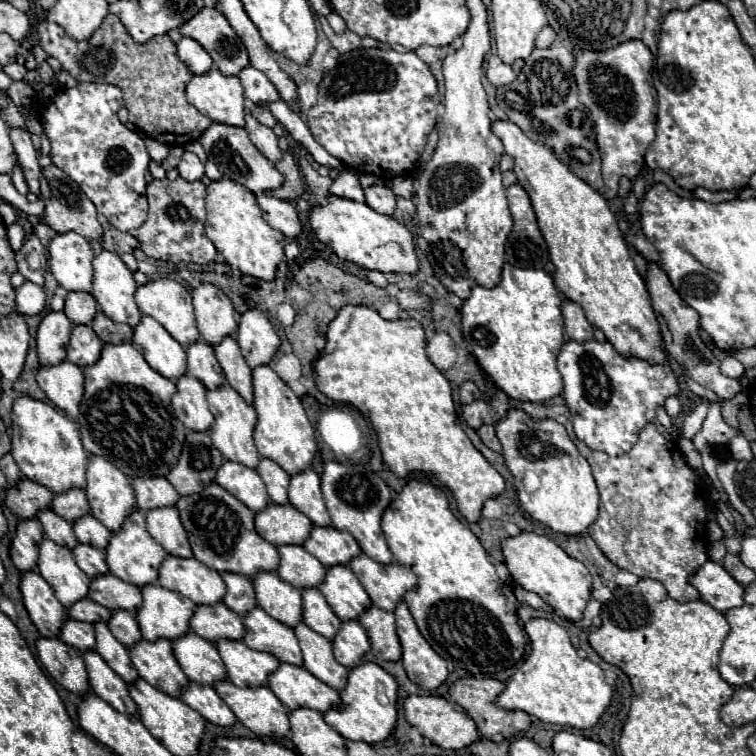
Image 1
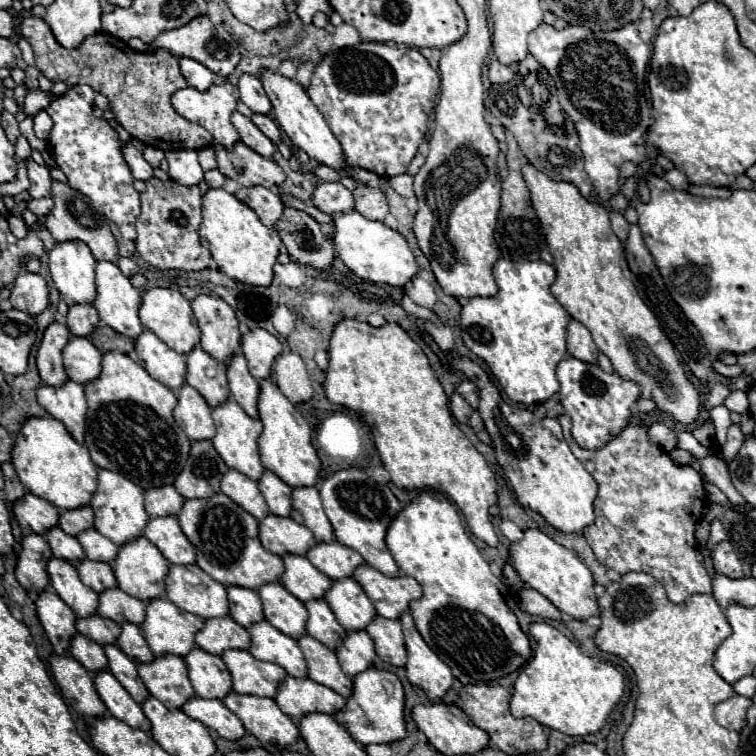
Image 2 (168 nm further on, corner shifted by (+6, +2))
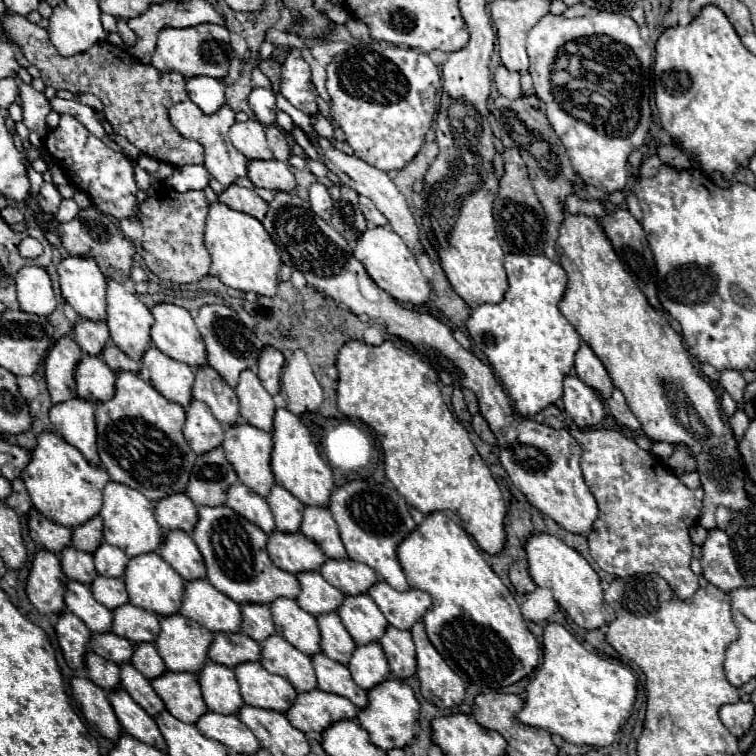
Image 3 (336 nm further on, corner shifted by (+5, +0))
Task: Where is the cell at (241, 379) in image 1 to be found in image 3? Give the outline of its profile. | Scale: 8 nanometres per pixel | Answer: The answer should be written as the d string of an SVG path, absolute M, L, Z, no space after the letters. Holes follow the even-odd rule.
M243 371L239 377L239 385L235 389L241 405L241 417L245 423L263 429L273 431L273 415L275 415L275 403L273 397L263 389L259 377L253 371Z

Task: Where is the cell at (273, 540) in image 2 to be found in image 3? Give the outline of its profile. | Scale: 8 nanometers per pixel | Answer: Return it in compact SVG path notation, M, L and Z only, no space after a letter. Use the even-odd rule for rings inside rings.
M271 533L267 541L267 553L273 565L293 575L297 575L297 571L319 571L321 563L327 559L317 543L301 533Z

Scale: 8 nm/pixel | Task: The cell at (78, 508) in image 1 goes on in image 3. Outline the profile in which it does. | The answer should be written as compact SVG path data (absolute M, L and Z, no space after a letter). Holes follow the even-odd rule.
M97 515L81 527L73 529L73 547L85 553L93 553L103 543L103 519Z

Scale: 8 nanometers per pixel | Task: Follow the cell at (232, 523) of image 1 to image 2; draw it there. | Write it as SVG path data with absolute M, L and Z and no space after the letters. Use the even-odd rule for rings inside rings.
M214 493L206 499L188 499L178 513L178 521L196 549L196 565L222 585L258 589L264 583L278 581L284 573L282 557L266 551L256 533L252 533L258 531L258 521L224 493Z

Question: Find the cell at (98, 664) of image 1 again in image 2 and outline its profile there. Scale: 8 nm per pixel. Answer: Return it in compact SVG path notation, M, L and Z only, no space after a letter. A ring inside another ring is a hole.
M102 669L94 675L94 685L96 685L96 691L98 691L102 703L106 705L106 709L110 711L112 717L116 717L136 729L144 729L146 733L150 731L150 721L146 719L140 703L136 703L130 697L130 693L116 681L116 677L108 669Z

